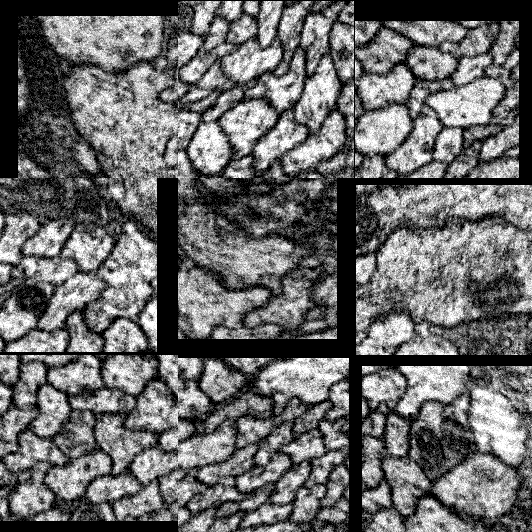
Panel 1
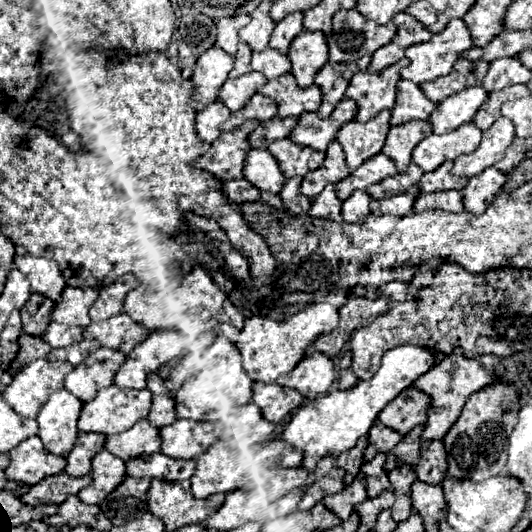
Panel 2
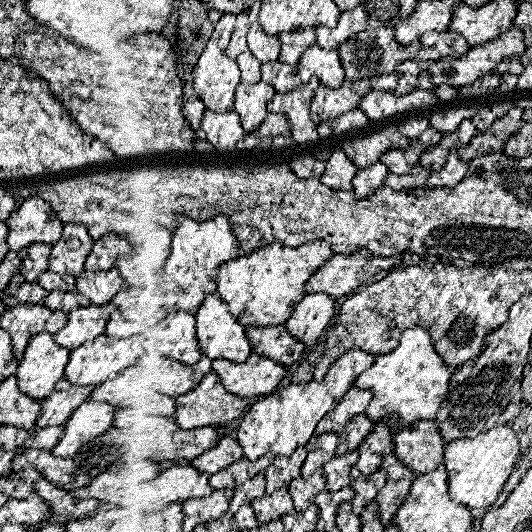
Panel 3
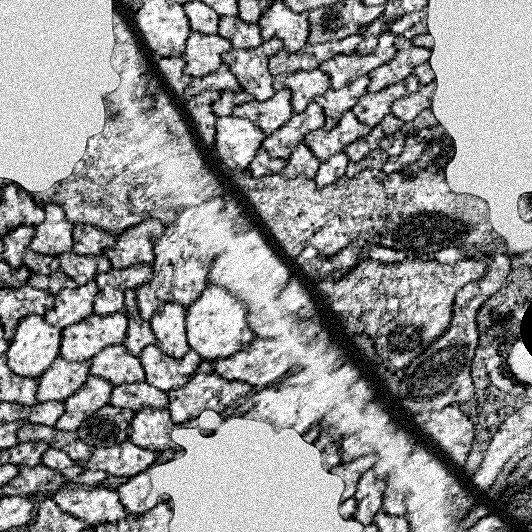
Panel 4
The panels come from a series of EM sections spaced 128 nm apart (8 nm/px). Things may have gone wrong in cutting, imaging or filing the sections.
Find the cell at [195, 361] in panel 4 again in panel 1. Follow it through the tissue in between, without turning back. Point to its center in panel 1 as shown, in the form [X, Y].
[128, 373]

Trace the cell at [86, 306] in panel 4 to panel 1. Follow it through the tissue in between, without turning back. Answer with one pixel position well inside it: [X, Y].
[21, 313]

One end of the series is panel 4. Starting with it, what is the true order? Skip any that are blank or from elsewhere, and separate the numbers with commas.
4, 3, 2, 1

